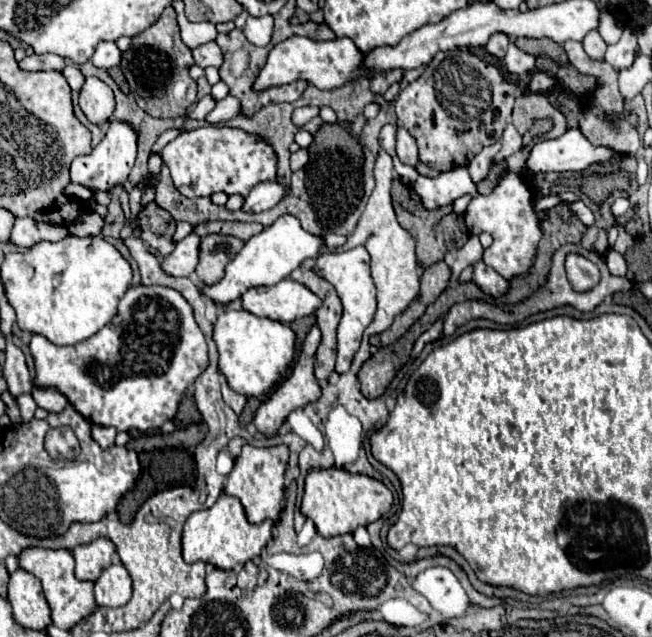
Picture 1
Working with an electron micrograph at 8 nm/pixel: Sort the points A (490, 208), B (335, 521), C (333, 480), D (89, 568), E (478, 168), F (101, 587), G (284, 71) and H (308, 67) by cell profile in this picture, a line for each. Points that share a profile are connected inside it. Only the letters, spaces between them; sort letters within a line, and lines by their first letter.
A
B C
D
E
F
G H

